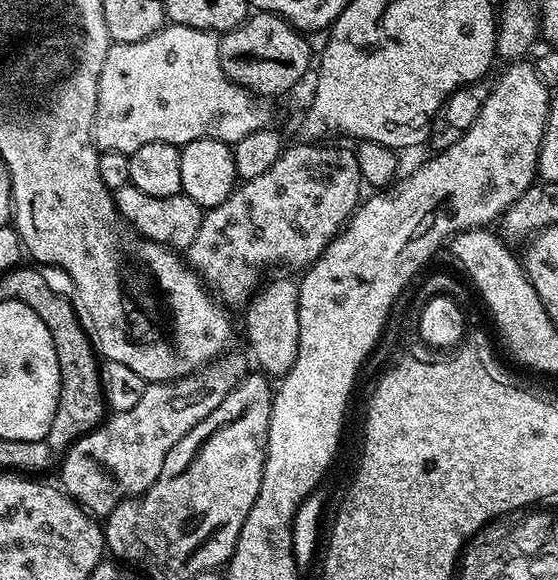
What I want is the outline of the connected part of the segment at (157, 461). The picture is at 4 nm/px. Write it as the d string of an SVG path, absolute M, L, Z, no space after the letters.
M217 360L215 362L217 365L213 369L205 368L205 373L197 372L191 378L193 381L189 385L182 385L186 383L149 384L145 388L142 399L138 399L138 403L134 403L134 407L130 407L130 411L112 413L107 420L96 425L91 432L77 438L62 457L64 466L60 469L61 482L59 481L59 484L62 486L63 492L83 506L89 514L104 519L120 500L131 495L139 495L148 489L152 485L152 481L158 477L166 453L182 439L184 433L208 421L216 413L215 409L219 410L223 406L225 397L237 387L245 372L243 363L222 360Z

